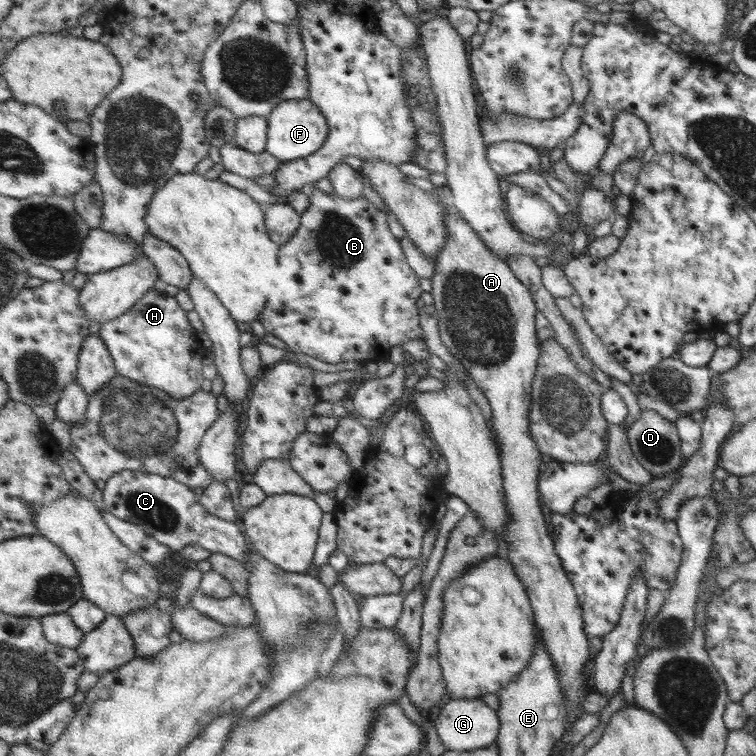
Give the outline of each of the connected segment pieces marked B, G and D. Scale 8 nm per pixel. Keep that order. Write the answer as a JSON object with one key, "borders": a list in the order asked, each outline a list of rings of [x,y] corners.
{"borders":[[[[319,188],[309,190],[309,197],[311,206],[307,209],[307,212],[302,214],[300,229],[287,244],[280,247],[280,269],[275,287],[271,290],[271,296],[275,300],[269,300],[269,304],[265,306],[263,316],[259,317],[259,321],[263,324],[266,332],[270,332],[282,340],[286,344],[287,350],[303,352],[309,357],[314,357],[329,364],[339,364],[347,361],[357,361],[362,364],[366,362],[375,363],[384,360],[393,348],[405,344],[407,340],[411,340],[411,338],[420,339],[421,336],[424,336],[424,327],[420,323],[420,298],[423,294],[423,288],[419,284],[419,275],[408,263],[408,257],[405,254],[404,246],[401,246],[400,239],[395,238],[389,230],[389,224],[387,224],[388,214],[382,211],[380,207],[375,206],[367,197],[346,199],[335,194],[335,192],[327,194]]],[[[482,699],[450,700],[433,719],[438,736],[449,751],[471,751],[489,748],[500,736],[501,719],[498,711],[489,708]]],[[[640,410],[639,418],[625,432],[633,456],[653,478],[667,476],[681,467],[683,456],[675,426],[656,411]]]]}

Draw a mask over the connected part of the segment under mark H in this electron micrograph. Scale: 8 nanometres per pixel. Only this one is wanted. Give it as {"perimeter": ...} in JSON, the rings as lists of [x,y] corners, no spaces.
{"perimeter":[[[153,289],[123,316],[101,324],[98,333],[112,354],[118,375],[164,391],[173,399],[190,398],[202,390],[203,354],[208,351],[193,338],[195,330],[188,312],[179,306],[175,296]]]}

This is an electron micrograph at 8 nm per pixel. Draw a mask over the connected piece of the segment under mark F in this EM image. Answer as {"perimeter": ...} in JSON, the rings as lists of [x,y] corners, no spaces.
{"perimeter":[[[308,98],[282,100],[268,119],[268,145],[270,152],[282,163],[297,161],[315,154],[326,143],[329,134],[328,120],[320,107]]]}

